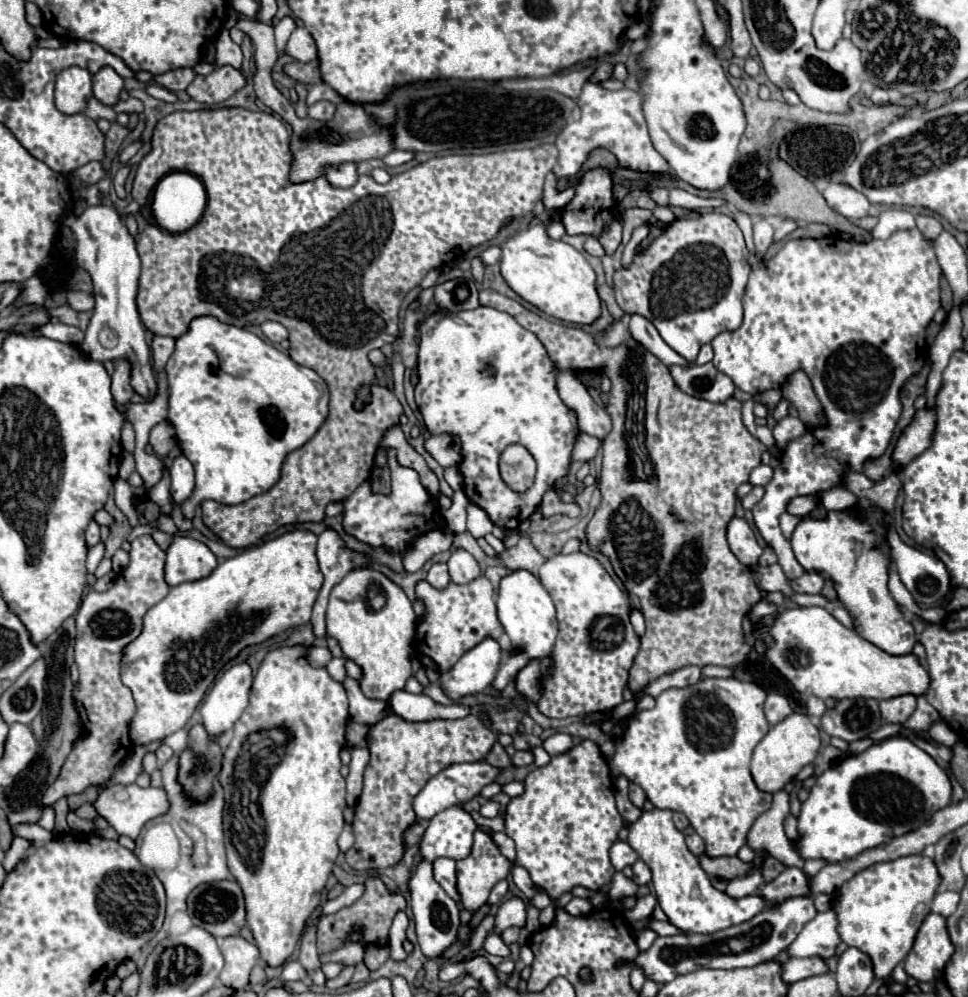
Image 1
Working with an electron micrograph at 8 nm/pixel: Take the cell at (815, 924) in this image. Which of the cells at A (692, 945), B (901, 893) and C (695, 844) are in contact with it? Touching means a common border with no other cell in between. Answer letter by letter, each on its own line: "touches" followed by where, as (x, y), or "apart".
A: touches (800, 931)
B: touches (838, 923)
C: apart

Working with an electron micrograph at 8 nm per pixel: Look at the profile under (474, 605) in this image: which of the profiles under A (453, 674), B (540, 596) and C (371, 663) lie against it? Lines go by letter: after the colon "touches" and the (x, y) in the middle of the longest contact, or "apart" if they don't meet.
A: touches (464, 654)
B: touches (498, 617)
C: touches (416, 629)

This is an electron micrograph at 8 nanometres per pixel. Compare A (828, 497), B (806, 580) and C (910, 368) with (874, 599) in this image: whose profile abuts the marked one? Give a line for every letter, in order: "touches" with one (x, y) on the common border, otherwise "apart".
A: touches (844, 509)
B: touches (816, 572)
C: touches (794, 556)

